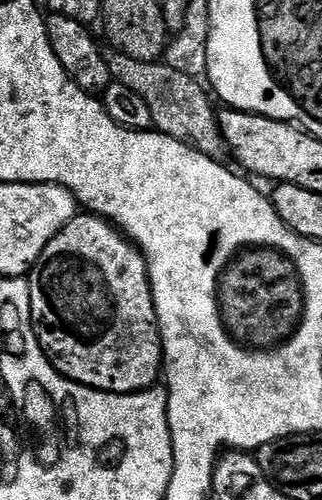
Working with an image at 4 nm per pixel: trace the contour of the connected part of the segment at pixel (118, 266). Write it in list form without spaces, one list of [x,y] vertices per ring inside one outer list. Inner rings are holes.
[[[78,212],[43,248],[27,277],[33,331],[44,350],[53,356],[58,354],[55,365],[64,378],[109,394],[139,394],[158,385],[163,370],[161,325],[155,312],[149,269],[140,250],[113,223],[98,214]],[[61,314],[69,318],[69,324],[62,328]]]

